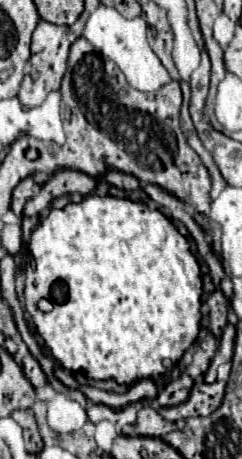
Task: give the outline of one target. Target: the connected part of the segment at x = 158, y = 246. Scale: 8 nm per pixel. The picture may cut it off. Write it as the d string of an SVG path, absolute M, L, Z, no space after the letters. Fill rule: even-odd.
M88 196L84 198L80 204L68 204L62 210L50 210L50 214L40 222L40 226L32 232L30 238L30 246L28 246L28 262L26 262L26 292L24 292L24 306L26 310L32 314L32 322L38 330L38 334L42 336L46 348L50 350L50 354L70 372L84 372L88 378L92 380L110 380L114 378L118 384L132 384L136 380L144 380L144 378L152 378L156 380L158 376L166 376L170 374L170 370L174 366L178 366L178 362L182 360L184 352L196 342L198 332L200 332L200 320L202 320L202 280L200 280L200 266L198 260L192 256L186 238L174 228L174 224L158 210L150 210L146 204L142 202L132 202L126 198L112 198L112 196ZM54 282L62 282L68 288L68 296L64 298L62 304L54 304L52 312L40 312L38 302L40 298L48 298L50 300L50 292L52 292L52 284Z

